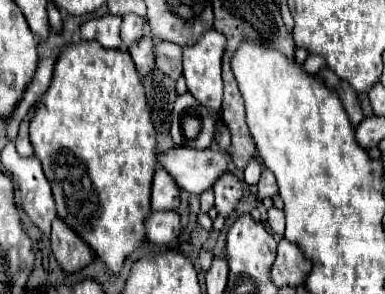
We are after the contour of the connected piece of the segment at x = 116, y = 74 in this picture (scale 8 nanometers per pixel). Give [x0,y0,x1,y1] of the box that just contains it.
[29,41,157,273]

